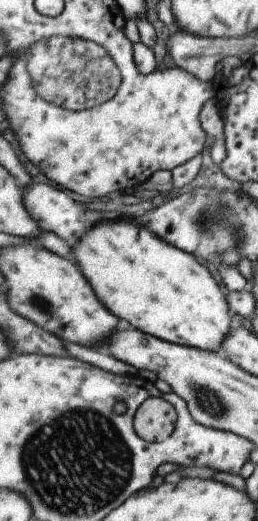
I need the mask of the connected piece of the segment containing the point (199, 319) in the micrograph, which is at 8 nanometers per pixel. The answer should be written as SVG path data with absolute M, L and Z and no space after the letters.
M102 220L76 240L70 247L74 264L86 278L88 286L94 290L98 302L110 310L114 316L126 320L140 332L152 334L156 338L174 342L180 346L188 346L206 352L218 352L220 342L230 330L232 314L226 305L224 294L220 292L216 282L206 267L192 255L162 242L158 236L150 234L144 226L138 226L130 220Z

